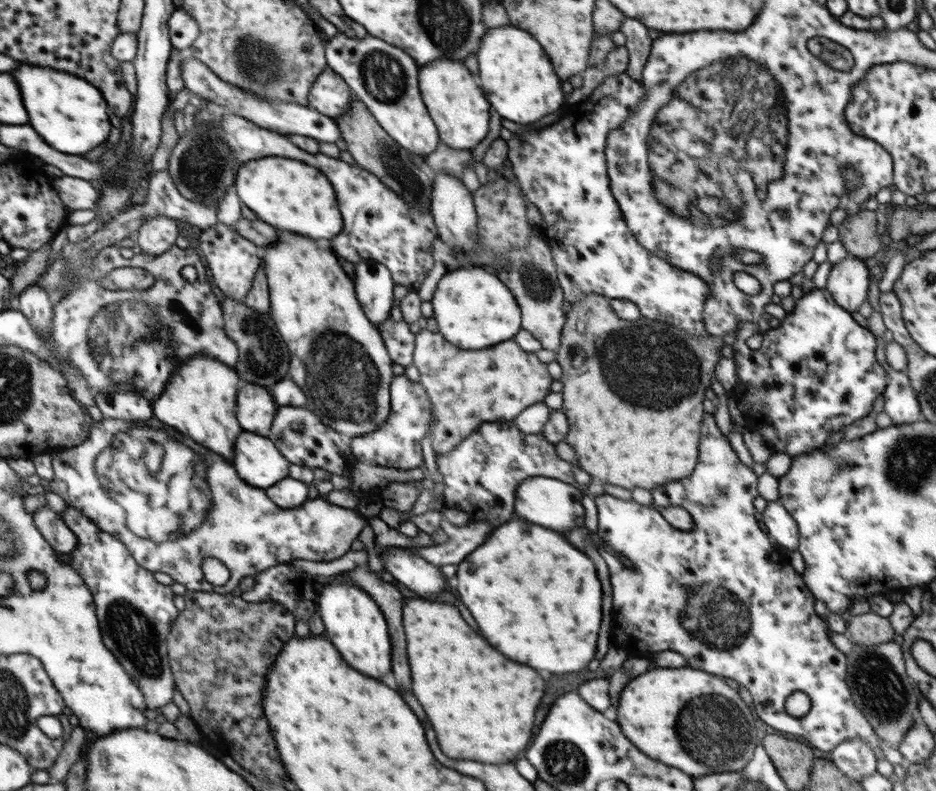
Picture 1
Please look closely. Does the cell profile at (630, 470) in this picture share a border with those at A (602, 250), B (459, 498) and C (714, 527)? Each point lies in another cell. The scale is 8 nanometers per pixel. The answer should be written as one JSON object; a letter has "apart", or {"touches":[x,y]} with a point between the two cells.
{"A":{"touches":[674,326]},"B":{"touches":[585,472]},"C":{"touches":[696,462]}}

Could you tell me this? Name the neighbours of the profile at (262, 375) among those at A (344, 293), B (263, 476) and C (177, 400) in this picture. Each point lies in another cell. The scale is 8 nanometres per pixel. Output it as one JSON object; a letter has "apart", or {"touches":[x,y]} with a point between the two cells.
{"A":{"touches":[282,340]},"B":"apart","C":{"touches":[235,371]}}

